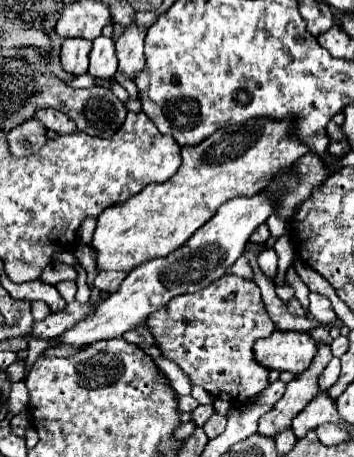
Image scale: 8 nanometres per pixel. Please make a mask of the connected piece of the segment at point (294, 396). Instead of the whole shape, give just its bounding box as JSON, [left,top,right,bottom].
[258,343,332,437]

